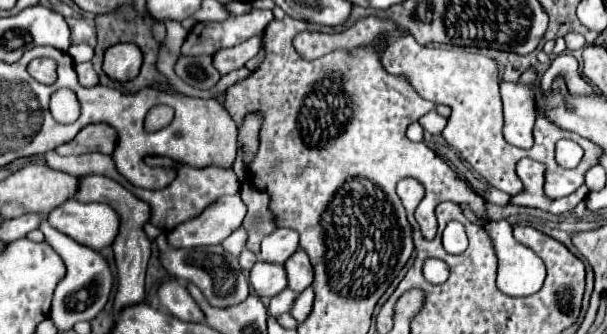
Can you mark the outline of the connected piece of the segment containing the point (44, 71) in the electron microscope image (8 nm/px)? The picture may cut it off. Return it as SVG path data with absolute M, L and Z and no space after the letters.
M35 58L35 60L29 62L29 66L31 66L29 74L37 82L53 84L57 80L57 62L53 62L51 58Z

